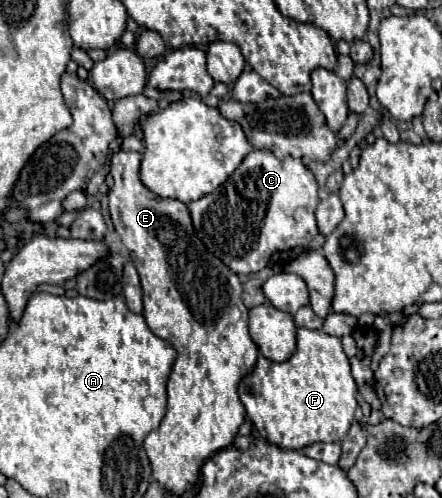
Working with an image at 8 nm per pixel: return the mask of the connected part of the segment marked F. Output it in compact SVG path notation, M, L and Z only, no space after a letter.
M301 327L293 357L283 363L259 357L253 371L239 383L239 399L263 439L285 451L299 451L313 443L335 443L345 437L357 409L357 385L341 339Z

